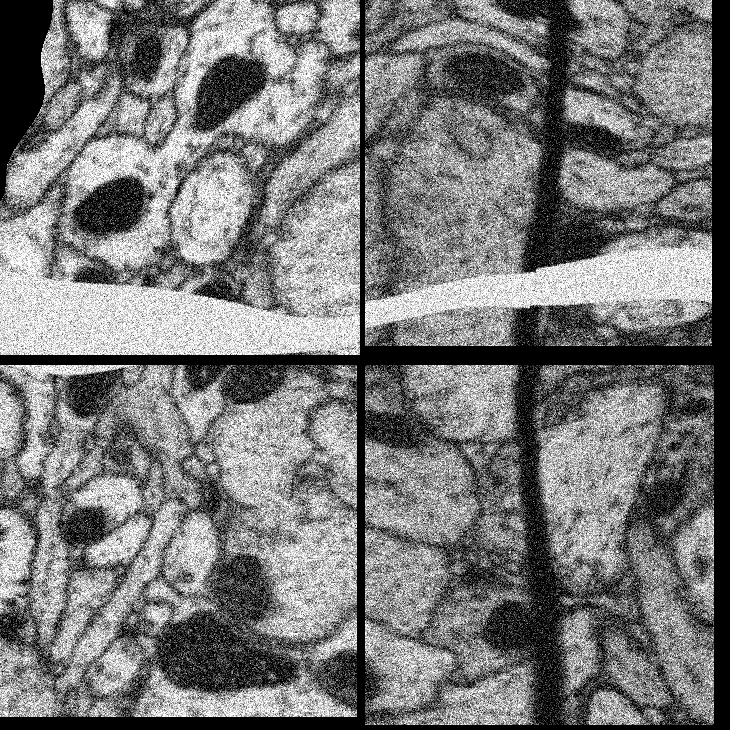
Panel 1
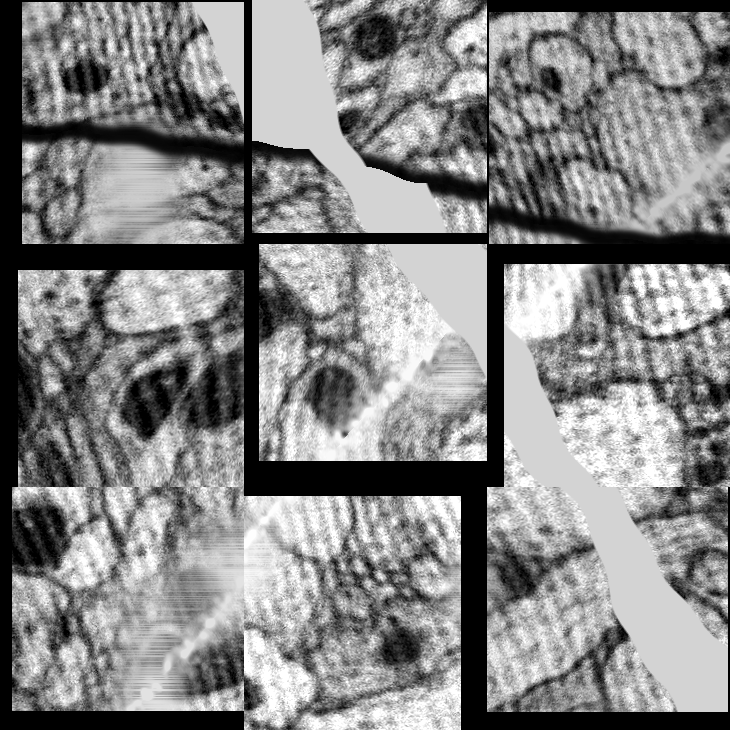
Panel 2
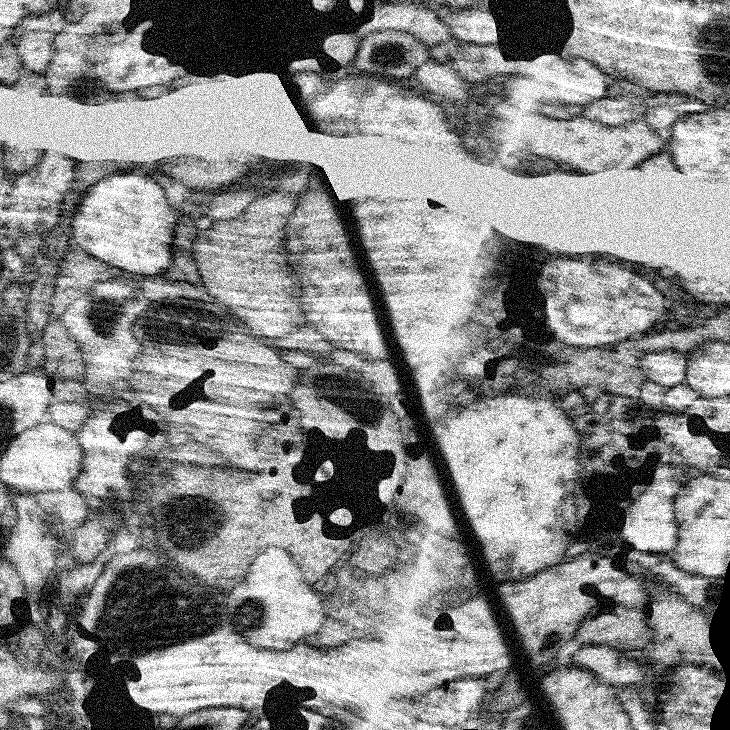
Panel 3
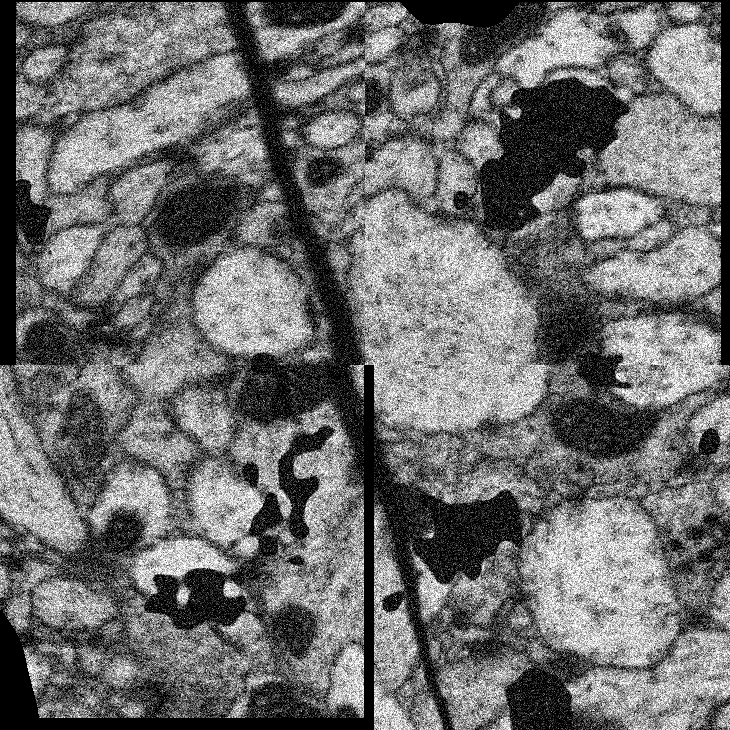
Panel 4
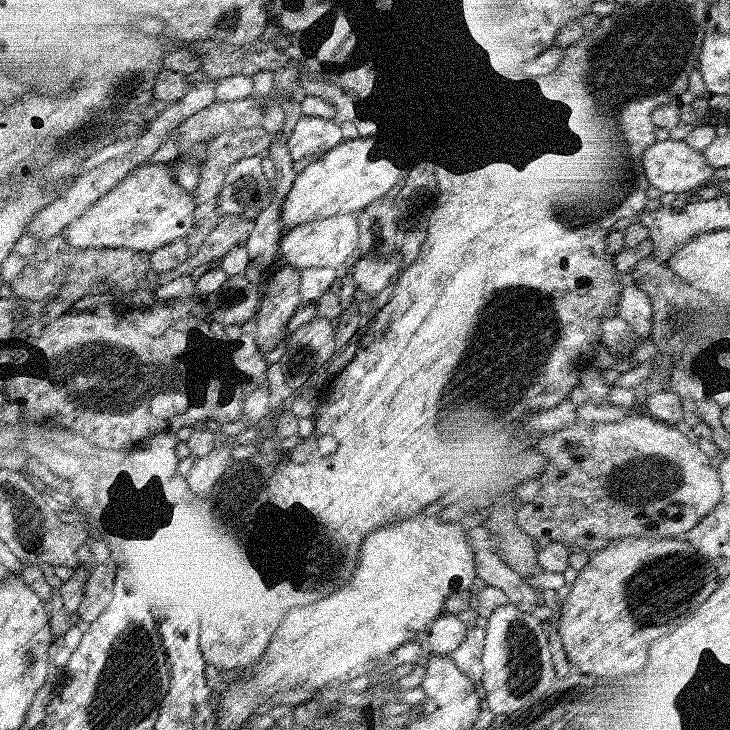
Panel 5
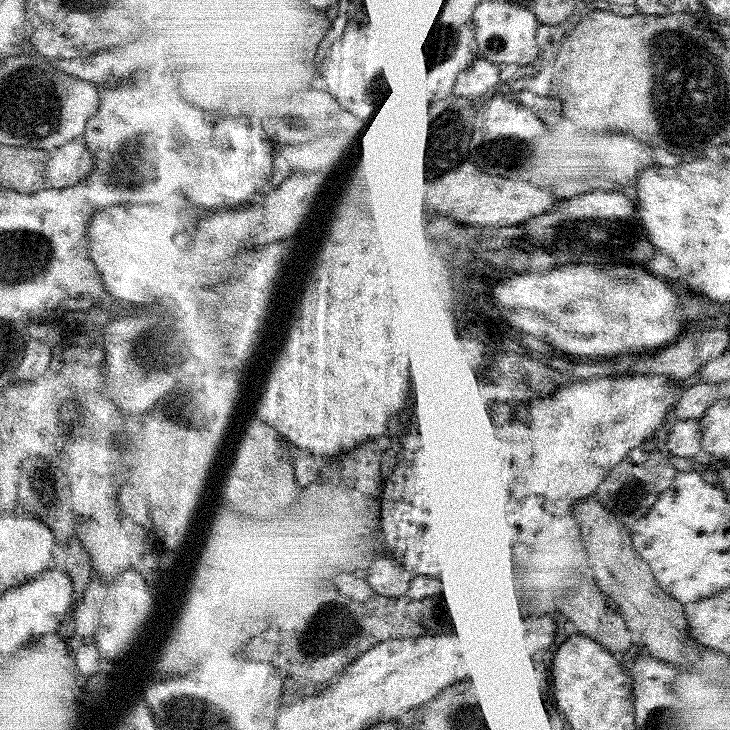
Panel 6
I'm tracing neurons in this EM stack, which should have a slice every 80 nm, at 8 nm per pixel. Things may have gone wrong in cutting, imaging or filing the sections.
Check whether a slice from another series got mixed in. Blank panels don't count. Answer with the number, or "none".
5

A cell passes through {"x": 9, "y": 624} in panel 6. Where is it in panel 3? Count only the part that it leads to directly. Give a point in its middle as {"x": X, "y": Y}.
{"x": 48, "y": 456}

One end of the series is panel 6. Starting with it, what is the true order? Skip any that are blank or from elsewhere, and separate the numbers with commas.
6, 1, 2, 3, 4

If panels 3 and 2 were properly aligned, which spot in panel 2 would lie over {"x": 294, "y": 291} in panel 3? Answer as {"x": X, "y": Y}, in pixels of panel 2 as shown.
{"x": 352, "y": 267}

